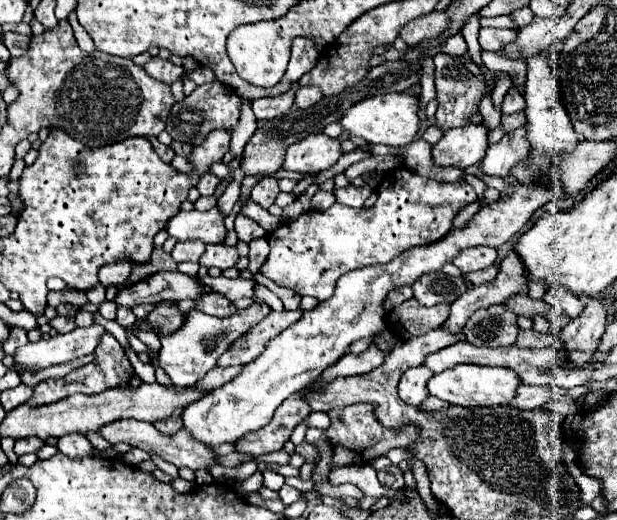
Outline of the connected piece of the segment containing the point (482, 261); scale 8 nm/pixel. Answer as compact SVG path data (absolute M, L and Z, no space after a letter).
M473 246L469 250L461 250L461 254L457 254L453 264L461 272L475 272L475 270L483 270L483 268L493 266L495 258L497 258L497 250L495 248Z

